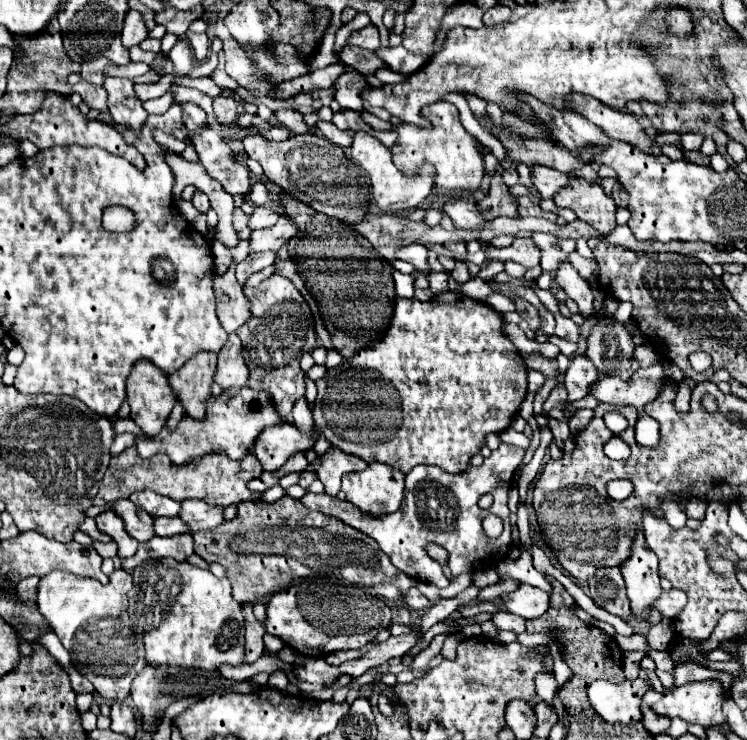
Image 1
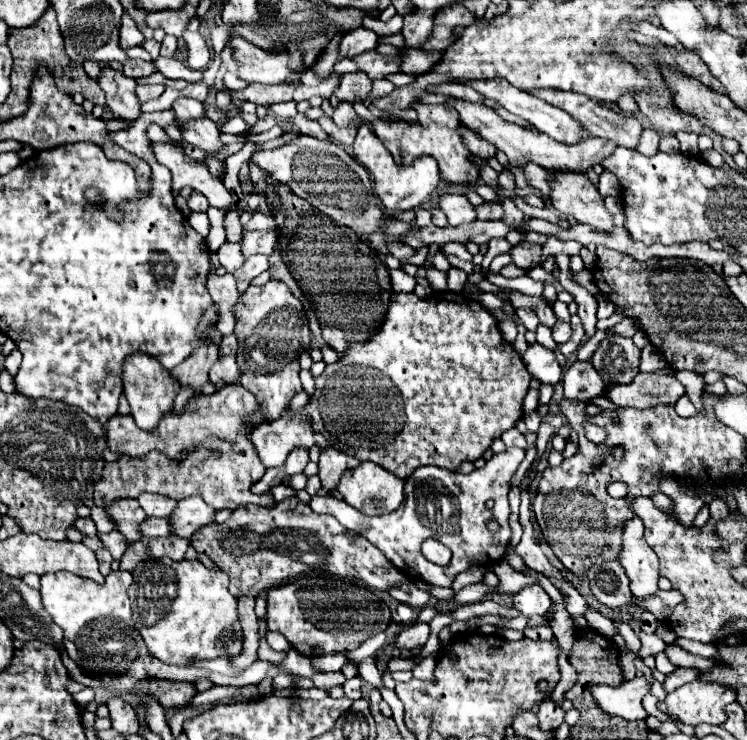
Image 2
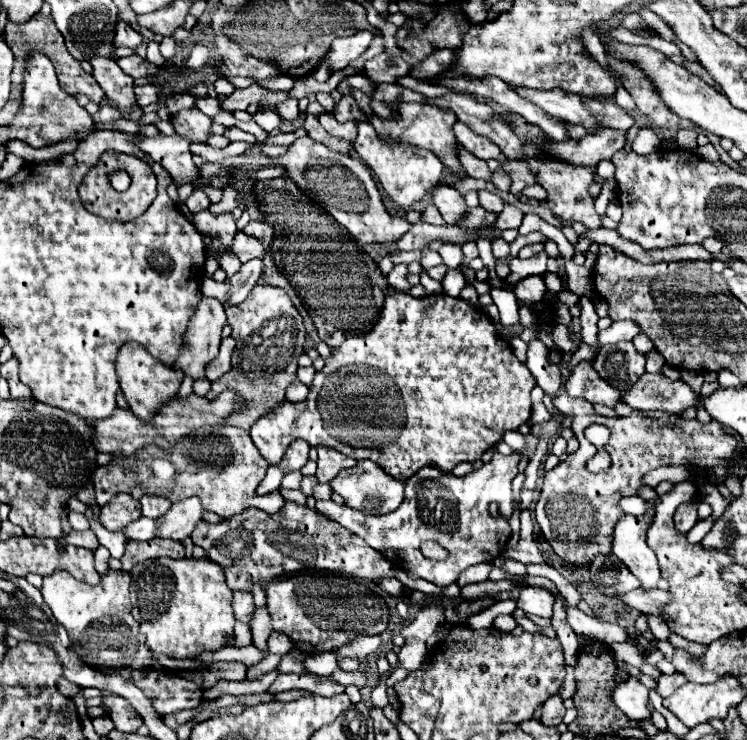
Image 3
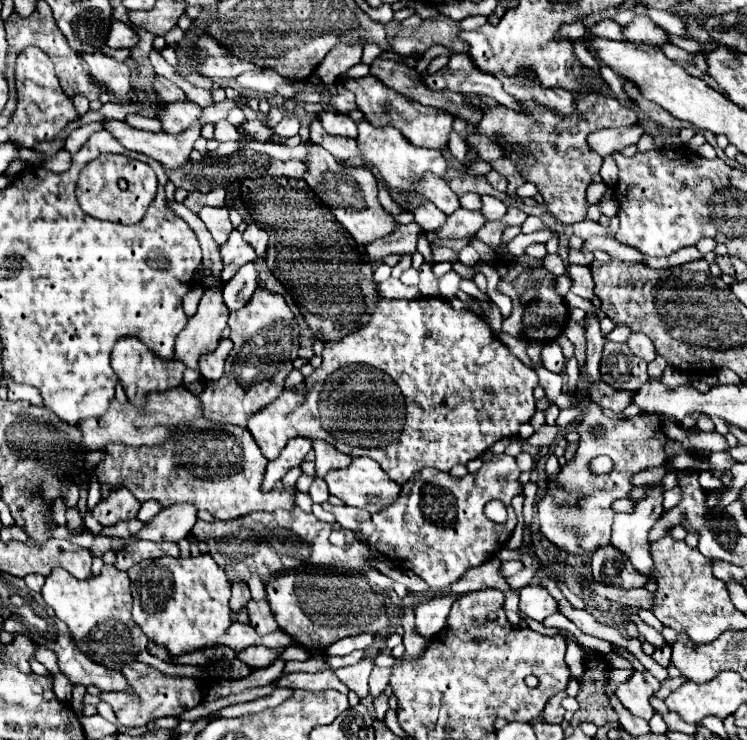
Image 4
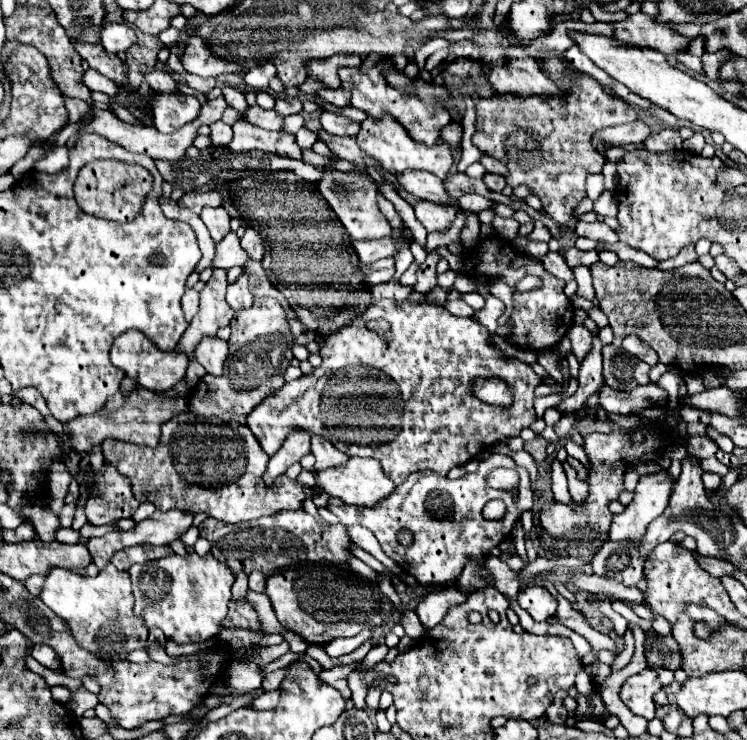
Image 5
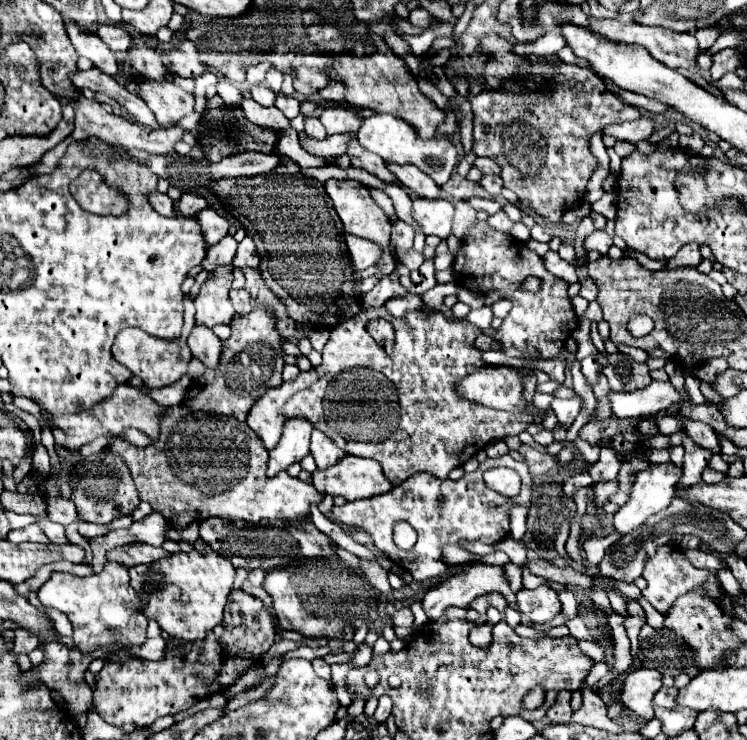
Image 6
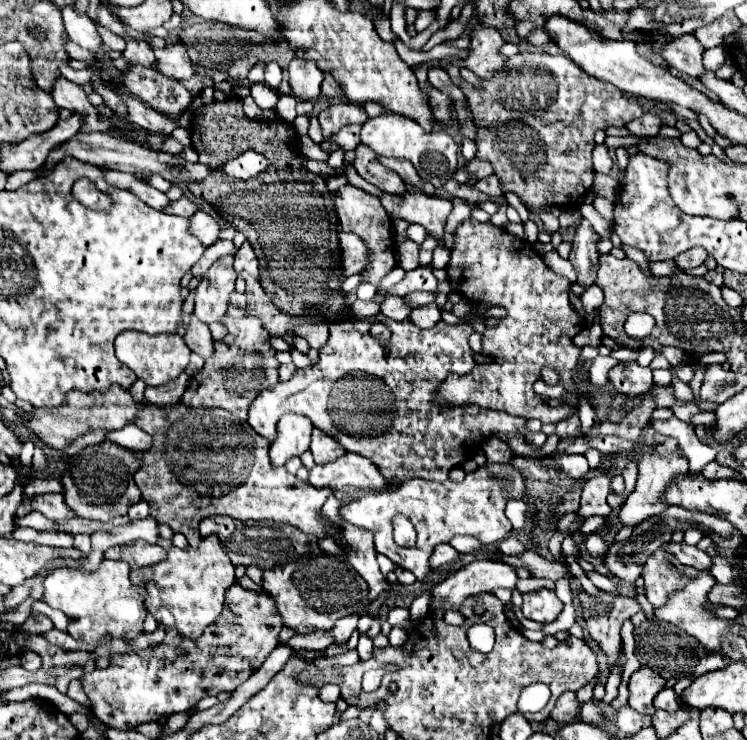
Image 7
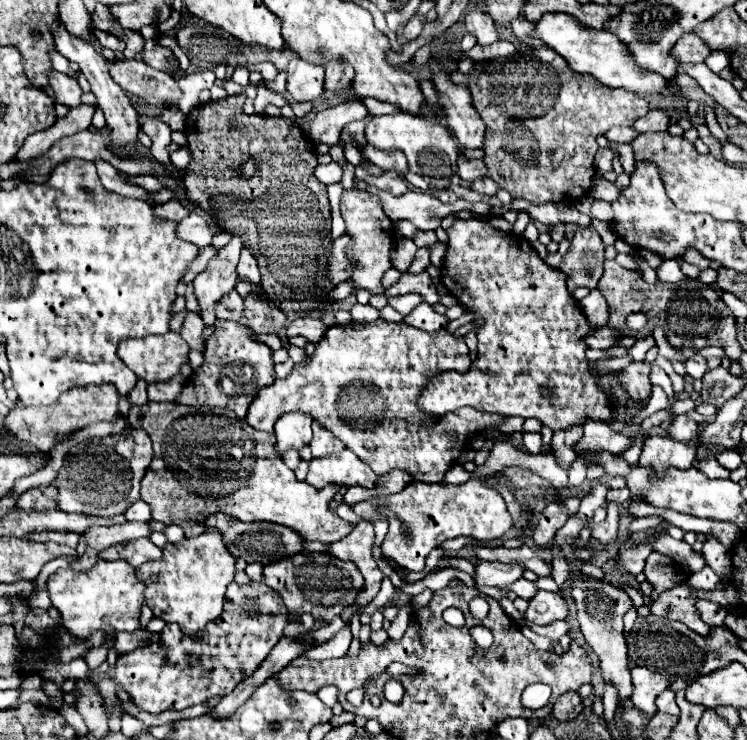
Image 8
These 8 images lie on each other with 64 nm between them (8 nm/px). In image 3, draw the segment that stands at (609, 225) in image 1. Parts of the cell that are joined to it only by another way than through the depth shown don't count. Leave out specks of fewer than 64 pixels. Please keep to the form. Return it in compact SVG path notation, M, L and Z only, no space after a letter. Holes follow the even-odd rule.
M528 160L532 170L538 174L538 184L548 192L550 210L562 220L582 222L586 228L602 228L602 216L594 210L594 198L590 194L590 184L594 182L594 168L568 168L568 164L540 164L538 160Z

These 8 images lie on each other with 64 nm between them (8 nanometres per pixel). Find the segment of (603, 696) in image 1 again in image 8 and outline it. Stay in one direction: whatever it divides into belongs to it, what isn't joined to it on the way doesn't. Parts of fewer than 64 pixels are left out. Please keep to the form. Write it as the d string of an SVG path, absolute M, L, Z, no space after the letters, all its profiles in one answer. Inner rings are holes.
M636 666L632 668L632 684L634 684L634 692L630 696L630 702L634 704L634 708L646 712L646 714L656 714L656 696L668 688L668 680L658 674L658 672L650 672L644 666Z

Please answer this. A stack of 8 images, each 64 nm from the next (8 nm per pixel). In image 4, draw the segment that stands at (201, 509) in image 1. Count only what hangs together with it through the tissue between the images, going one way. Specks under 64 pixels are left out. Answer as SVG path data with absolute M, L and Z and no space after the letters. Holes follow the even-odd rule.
M174 504L170 508L164 508L164 512L158 512L144 530L138 532L138 538L146 540L168 540L168 542L180 542L184 536L190 534L194 522L198 520L198 510L194 504Z

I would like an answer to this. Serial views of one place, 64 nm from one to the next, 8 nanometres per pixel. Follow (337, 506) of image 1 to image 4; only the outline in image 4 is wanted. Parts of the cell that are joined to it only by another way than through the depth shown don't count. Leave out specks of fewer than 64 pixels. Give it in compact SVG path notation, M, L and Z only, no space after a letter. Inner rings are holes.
M494 454L478 472L468 472L462 478L436 468L416 472L416 476L402 486L404 492L400 494L400 500L378 514L348 506L334 506L330 502L324 502L322 508L332 512L336 522L346 530L366 536L368 544L388 556L396 568L412 570L426 580L432 590L448 590L448 586L460 580L466 570L484 564L496 556L502 546L506 546L516 526L516 514L510 500L516 494L522 494L518 476L520 470L512 456ZM490 500L502 500L506 506L508 520L504 524L496 524L486 518L484 506Z

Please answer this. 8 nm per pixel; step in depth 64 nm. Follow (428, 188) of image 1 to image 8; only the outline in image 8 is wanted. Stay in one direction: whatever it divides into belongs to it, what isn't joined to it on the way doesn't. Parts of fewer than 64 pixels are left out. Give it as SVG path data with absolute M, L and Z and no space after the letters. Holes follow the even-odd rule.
M394 112L388 116L376 116L366 126L366 142L378 150L402 150L414 174L422 176L432 188L444 190L456 172L458 146L450 130L426 116L408 116L406 112Z

